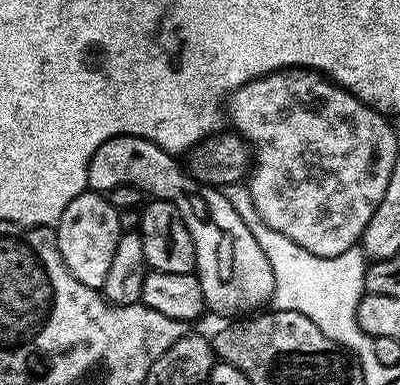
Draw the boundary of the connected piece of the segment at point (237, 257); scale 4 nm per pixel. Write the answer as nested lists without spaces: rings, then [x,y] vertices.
[[[117,135],[99,145],[96,153],[93,153],[93,157],[85,165],[87,185],[96,193],[108,193],[119,185],[133,185],[152,198],[165,199],[174,204],[193,239],[195,273],[199,276],[206,308],[219,315],[231,315],[227,317],[253,313],[264,308],[275,291],[275,278],[261,245],[257,244],[257,239],[253,237],[249,227],[233,209],[230,198],[220,188],[196,182],[175,159],[174,154],[161,149],[148,139],[137,138],[136,135]]]

